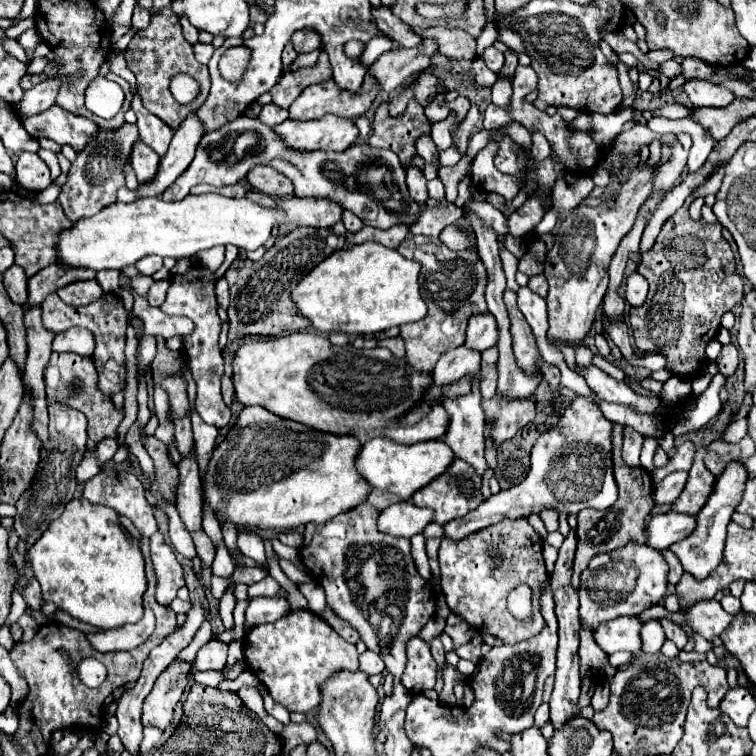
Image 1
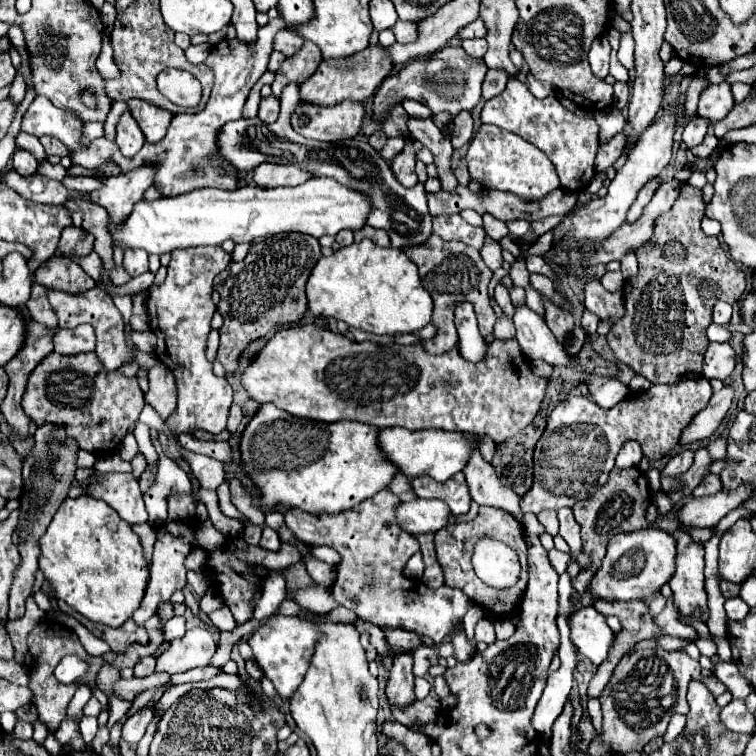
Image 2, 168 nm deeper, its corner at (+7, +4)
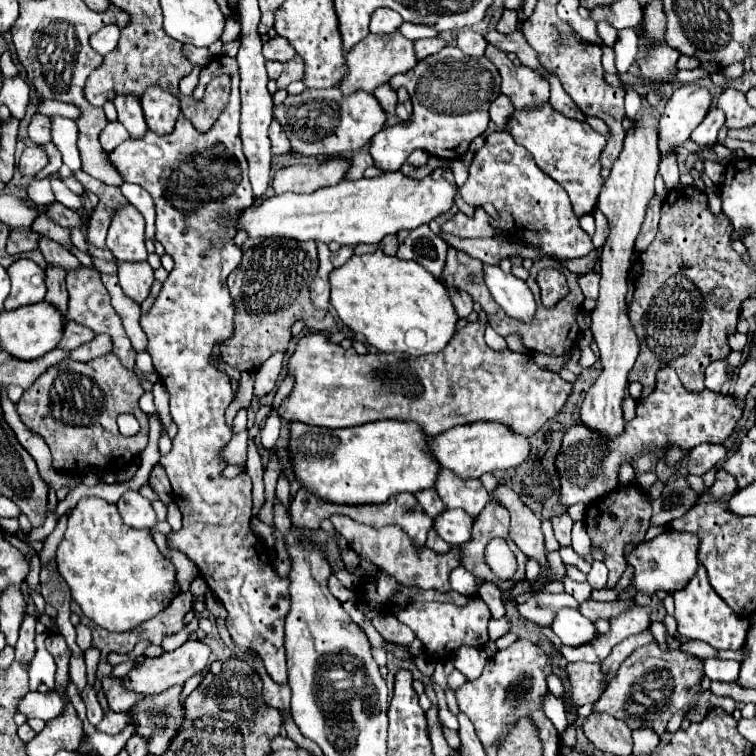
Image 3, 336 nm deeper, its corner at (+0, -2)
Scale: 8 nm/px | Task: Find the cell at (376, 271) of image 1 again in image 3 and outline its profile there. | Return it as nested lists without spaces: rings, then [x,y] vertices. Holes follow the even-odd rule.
[[[382,251],[352,255],[342,267],[330,273],[328,281],[332,289],[330,301],[340,321],[354,333],[364,335],[364,341],[378,351],[400,351],[418,357],[442,351],[454,335],[458,317],[448,291],[416,261],[388,257]],[[414,333],[416,339],[420,335],[416,345],[410,341]]]

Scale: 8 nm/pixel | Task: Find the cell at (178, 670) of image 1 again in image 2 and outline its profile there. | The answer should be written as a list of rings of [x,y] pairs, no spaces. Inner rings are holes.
[[[147,709],[137,711],[133,717],[129,717],[123,723],[123,741],[129,743],[129,745],[135,745],[145,735],[145,729],[147,729],[151,719],[153,719],[153,715]]]

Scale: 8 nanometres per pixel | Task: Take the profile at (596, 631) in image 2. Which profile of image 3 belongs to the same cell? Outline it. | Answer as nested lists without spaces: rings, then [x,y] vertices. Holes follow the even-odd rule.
[[[560,609],[552,623],[552,631],[560,637],[562,645],[570,647],[588,645],[598,637],[594,623],[580,615],[578,609]]]

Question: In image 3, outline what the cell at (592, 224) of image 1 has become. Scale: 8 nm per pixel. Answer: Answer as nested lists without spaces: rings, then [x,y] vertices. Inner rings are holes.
[[[682,85],[672,93],[660,117],[658,149],[662,157],[668,157],[678,145],[688,141],[690,133],[708,113],[710,103],[710,91],[702,85]]]

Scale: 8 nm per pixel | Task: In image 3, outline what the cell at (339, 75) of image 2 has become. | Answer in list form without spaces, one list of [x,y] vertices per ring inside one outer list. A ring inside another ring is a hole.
[[[400,31],[392,33],[392,35],[368,35],[364,41],[360,41],[356,47],[352,47],[346,53],[346,73],[340,81],[340,91],[342,95],[352,95],[356,91],[364,91],[364,93],[374,93],[376,87],[388,83],[394,75],[398,73],[408,73],[414,65],[416,65],[416,55],[412,51],[412,41],[404,39],[400,35]]]

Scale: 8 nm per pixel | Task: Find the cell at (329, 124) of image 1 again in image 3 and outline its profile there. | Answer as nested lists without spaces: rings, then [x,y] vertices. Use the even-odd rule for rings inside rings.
[[[338,87],[330,89],[306,89],[302,95],[288,95],[284,105],[274,109],[274,117],[284,125],[290,127],[290,143],[292,151],[300,155],[340,155],[340,153],[352,153],[362,149],[386,123],[386,113],[376,101],[374,95],[368,95],[364,91],[358,91],[356,95],[344,97]]]

